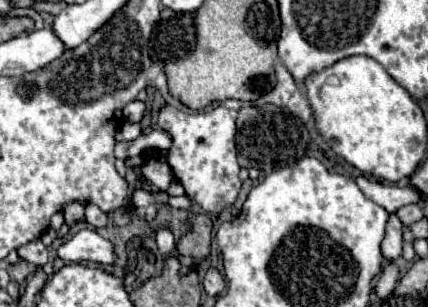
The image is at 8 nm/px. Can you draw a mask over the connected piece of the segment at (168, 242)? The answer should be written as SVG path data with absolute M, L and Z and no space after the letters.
M159 228L157 230L157 246L161 250L161 254L171 254L175 250L175 238L173 238L173 232L171 228Z

